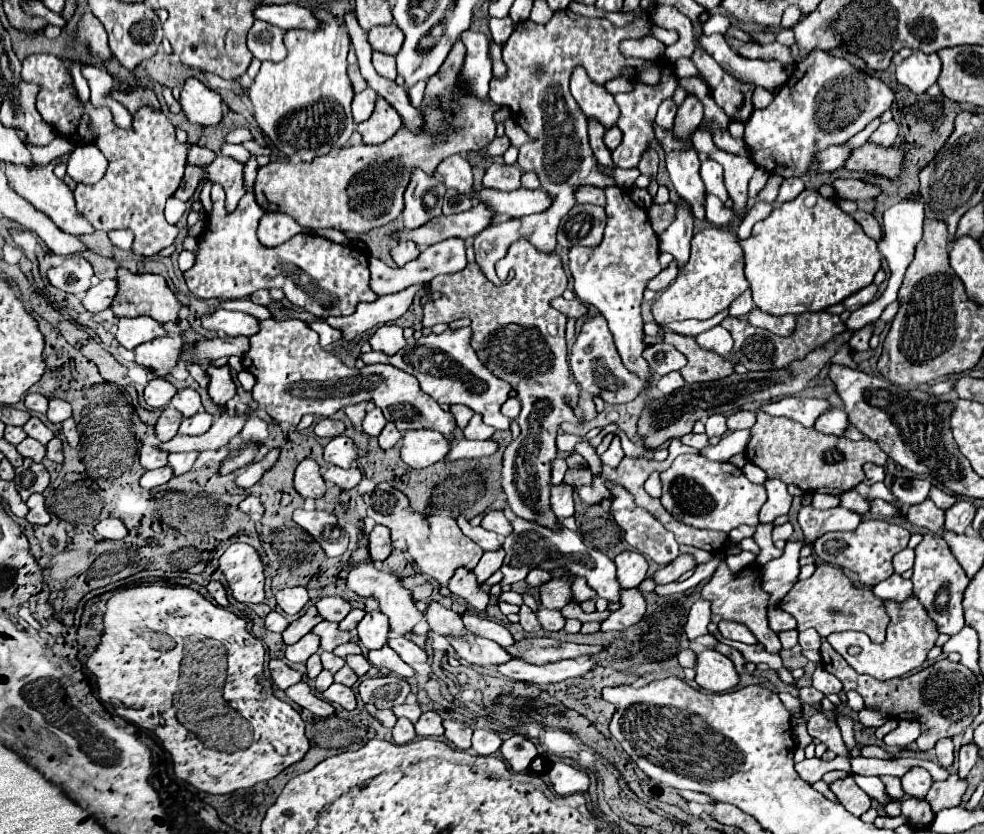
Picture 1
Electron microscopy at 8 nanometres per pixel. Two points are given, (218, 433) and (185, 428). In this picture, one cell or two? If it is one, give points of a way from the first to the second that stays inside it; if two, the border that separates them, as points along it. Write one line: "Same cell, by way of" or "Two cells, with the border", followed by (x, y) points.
Two cells, with the border (178, 434), (194, 436), (206, 433), (206, 431), (208, 431), (208, 429), (210, 429), (210, 427), (212, 426), (215, 416)

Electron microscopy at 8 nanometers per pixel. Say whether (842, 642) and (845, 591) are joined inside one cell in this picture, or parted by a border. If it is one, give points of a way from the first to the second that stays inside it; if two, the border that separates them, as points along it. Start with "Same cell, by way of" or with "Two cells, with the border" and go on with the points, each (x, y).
Two cells, with the border (825, 639), (832, 633), (837, 632), (864, 632), (874, 643), (883, 643), (889, 625), (889, 615), (885, 608), (885, 600)

